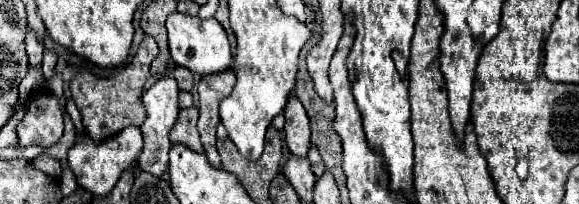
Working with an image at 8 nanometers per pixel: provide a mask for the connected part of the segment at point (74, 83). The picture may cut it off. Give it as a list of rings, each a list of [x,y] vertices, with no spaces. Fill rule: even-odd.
[[[145,36],[145,40],[141,42],[137,54],[133,56],[133,60],[123,66],[123,70],[117,70],[113,76],[109,78],[101,78],[95,76],[89,70],[79,70],[73,80],[71,80],[71,94],[75,104],[79,106],[79,112],[83,116],[83,126],[85,132],[95,140],[105,140],[117,132],[121,132],[125,126],[141,126],[145,120],[145,108],[141,104],[141,90],[145,86],[145,80],[151,76],[149,66],[153,62],[153,58],[157,56],[159,48],[157,42],[151,36]]]

